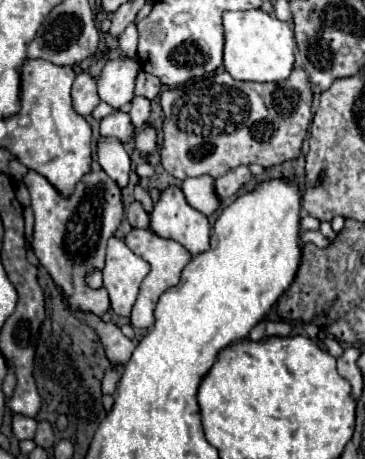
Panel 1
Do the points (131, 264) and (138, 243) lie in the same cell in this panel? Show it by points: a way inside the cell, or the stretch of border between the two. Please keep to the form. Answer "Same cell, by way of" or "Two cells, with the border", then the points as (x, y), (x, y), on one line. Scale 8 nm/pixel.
Two cells, with the border (124, 239), (128, 248), (134, 254), (140, 256), (140, 258), (146, 260), (150, 265), (150, 272), (142, 280), (136, 303), (131, 311), (131, 317)

